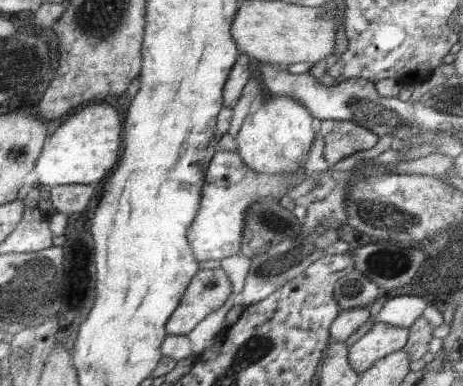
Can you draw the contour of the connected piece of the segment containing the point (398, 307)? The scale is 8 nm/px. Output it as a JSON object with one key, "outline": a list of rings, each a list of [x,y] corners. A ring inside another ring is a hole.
{"outline":[[[392,293],[376,314],[375,321],[392,327],[409,328],[422,315],[426,304],[420,295]]]}

